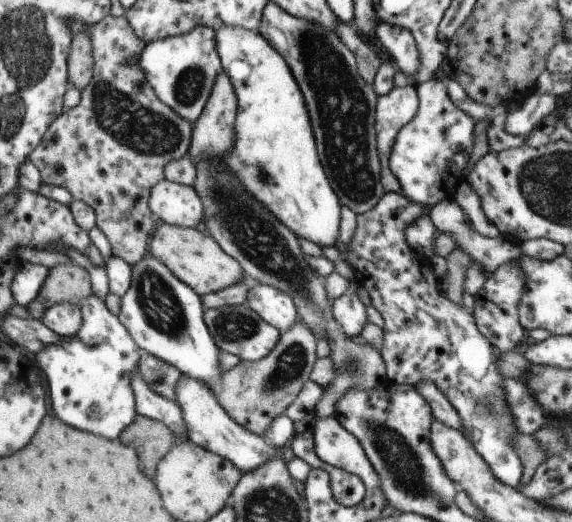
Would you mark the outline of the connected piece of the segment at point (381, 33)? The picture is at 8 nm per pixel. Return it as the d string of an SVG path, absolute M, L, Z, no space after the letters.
M377 17L374 23L374 37L391 54L401 71L411 82L419 69L419 51L413 35L403 27L391 25Z

